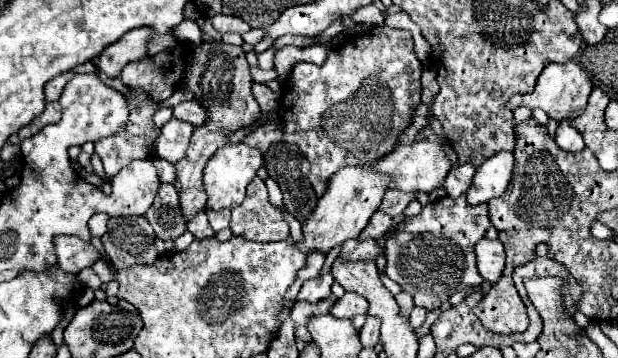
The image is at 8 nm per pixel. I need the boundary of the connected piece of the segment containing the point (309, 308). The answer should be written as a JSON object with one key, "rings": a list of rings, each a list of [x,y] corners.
{"rings":[[[328,296],[326,300],[320,300],[318,304],[310,304],[310,302],[302,302],[302,300],[296,300],[294,308],[292,308],[292,320],[294,320],[294,334],[298,340],[302,342],[311,342],[312,337],[308,334],[306,324],[308,318],[314,316],[314,314],[326,314],[330,310],[330,306],[334,304],[334,296]]]}

